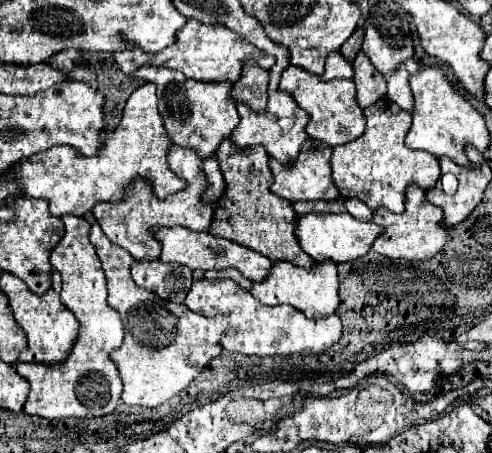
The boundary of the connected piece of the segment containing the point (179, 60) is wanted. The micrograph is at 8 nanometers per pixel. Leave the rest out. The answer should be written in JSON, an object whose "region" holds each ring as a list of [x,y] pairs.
{"region":[[[187,20],[187,24],[183,26],[183,32],[179,32],[177,44],[171,48],[165,48],[163,52],[157,52],[155,56],[147,56],[145,52],[139,52],[139,48],[133,48],[131,52],[117,52],[113,56],[125,74],[133,74],[141,66],[155,64],[155,66],[167,66],[167,68],[179,70],[191,80],[199,80],[199,82],[225,82],[227,80],[231,84],[235,84],[241,78],[241,68],[243,68],[243,62],[247,60],[255,60],[265,70],[271,70],[271,66],[275,64],[273,56],[259,52],[259,48],[247,44],[247,40],[245,42],[239,40],[239,36],[235,36],[229,28],[207,26],[207,24],[199,24],[197,20]]]}

